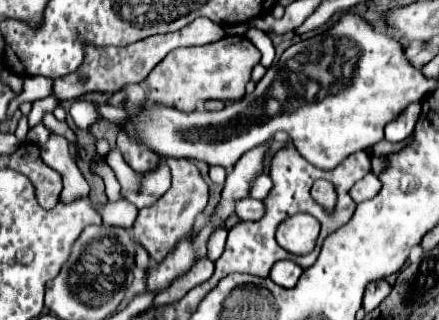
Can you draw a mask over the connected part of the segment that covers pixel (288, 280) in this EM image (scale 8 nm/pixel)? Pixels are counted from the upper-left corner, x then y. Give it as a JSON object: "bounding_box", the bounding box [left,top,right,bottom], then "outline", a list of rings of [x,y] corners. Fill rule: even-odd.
{"bounding_box":[269,260,303,288],"outline":[[[279,260],[273,264],[269,278],[283,288],[293,288],[299,282],[301,274],[303,274],[301,266],[297,266],[293,260]]]}

